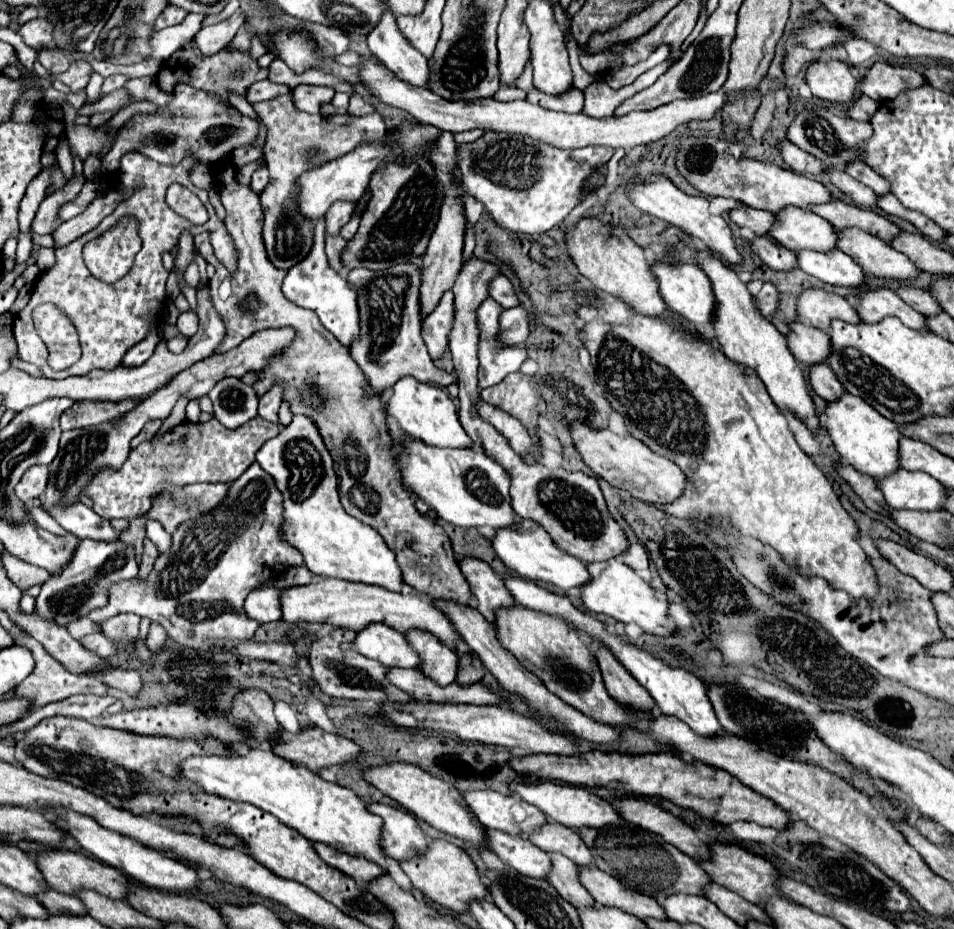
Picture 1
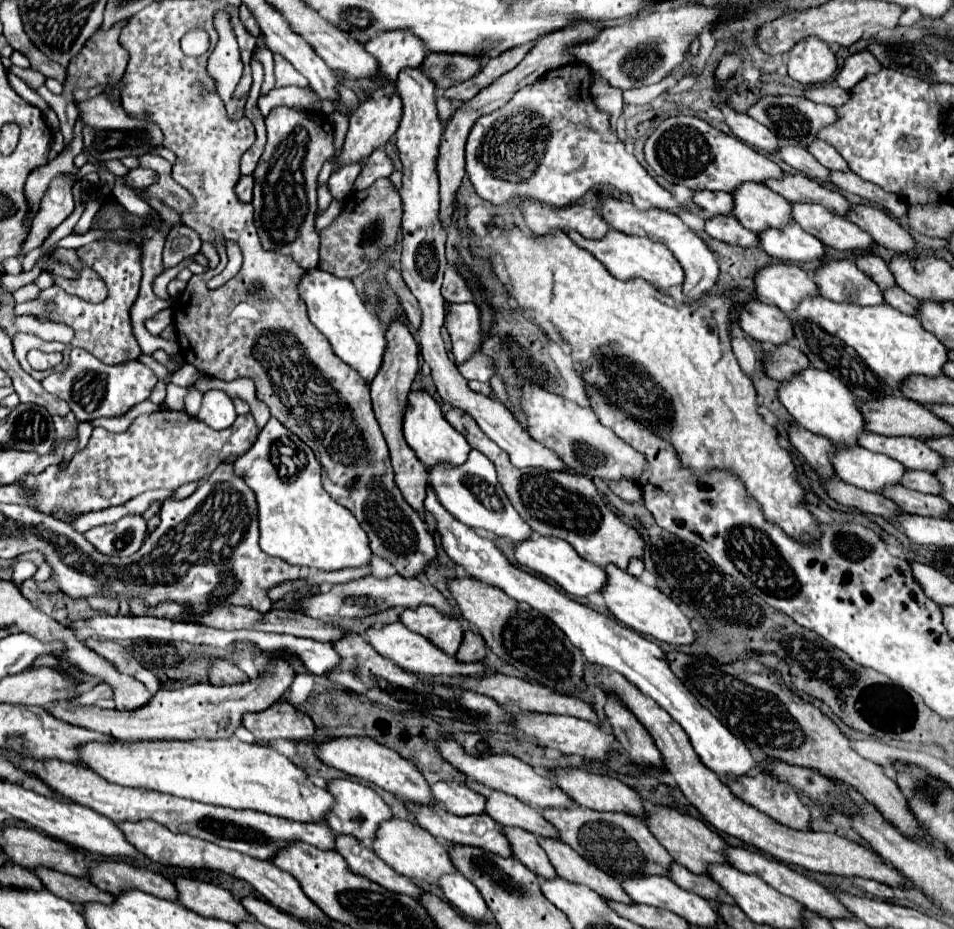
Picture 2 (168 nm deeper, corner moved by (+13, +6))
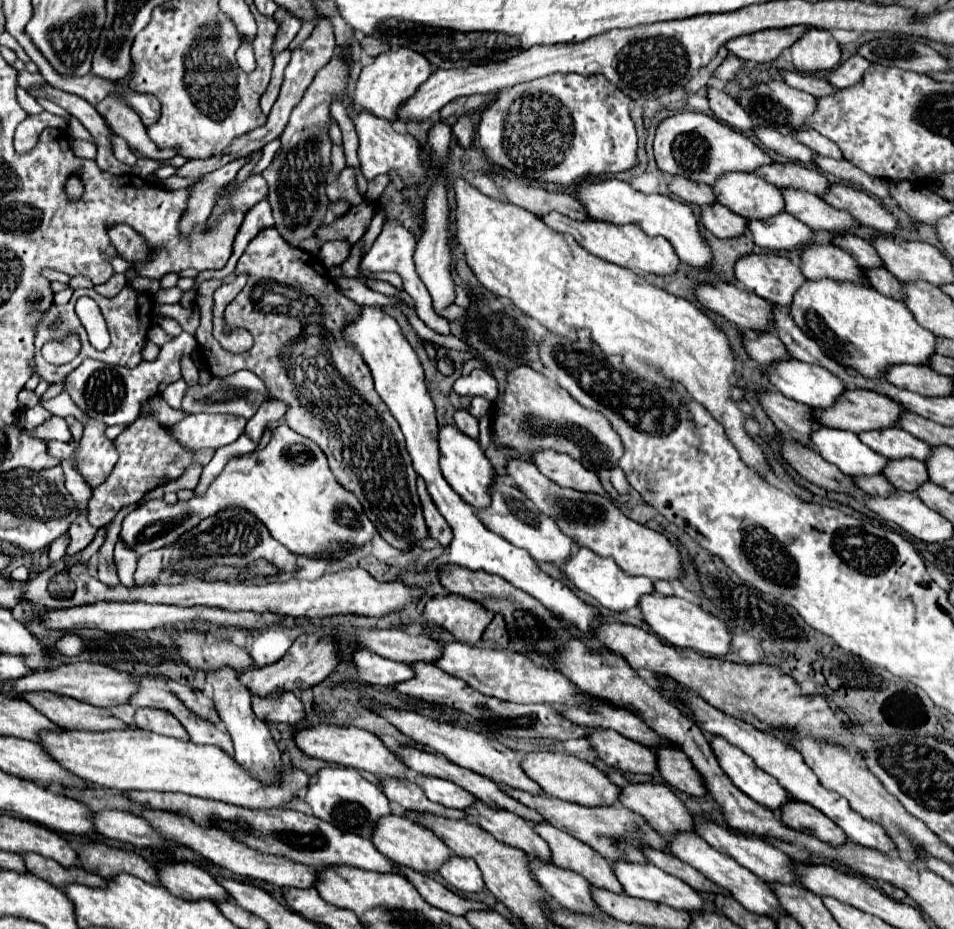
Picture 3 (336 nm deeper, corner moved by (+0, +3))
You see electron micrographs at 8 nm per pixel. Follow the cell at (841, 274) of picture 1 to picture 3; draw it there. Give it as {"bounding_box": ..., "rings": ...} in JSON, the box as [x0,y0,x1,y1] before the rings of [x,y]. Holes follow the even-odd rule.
{"bounding_box":[748,211,812,251],"rings":[[[786,211],[768,219],[748,219],[748,233],[758,247],[772,251],[800,249],[812,243],[812,229]]]}

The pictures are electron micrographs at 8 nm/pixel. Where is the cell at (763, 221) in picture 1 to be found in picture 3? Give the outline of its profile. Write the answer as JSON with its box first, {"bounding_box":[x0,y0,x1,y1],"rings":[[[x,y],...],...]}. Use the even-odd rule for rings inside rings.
{"bounding_box":[668,175,716,205],"rings":[[[672,175],[670,183],[668,183],[668,189],[688,201],[688,203],[696,203],[696,205],[710,205],[716,201],[714,193],[712,193],[712,187],[710,185],[704,185],[704,183],[698,183],[698,181],[690,181],[686,177],[680,177],[680,175]]]}

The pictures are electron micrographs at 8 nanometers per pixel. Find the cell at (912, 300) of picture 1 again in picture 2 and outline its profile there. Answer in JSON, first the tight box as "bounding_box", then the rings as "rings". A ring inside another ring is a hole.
{"bounding_box":[855,254,897,290],"rings":[[[863,254],[863,256],[855,258],[855,264],[857,264],[859,270],[863,270],[873,282],[877,282],[877,286],[879,286],[881,290],[887,290],[887,288],[897,286],[893,272],[889,270],[889,266],[887,266],[879,256],[875,256],[875,254]]]}

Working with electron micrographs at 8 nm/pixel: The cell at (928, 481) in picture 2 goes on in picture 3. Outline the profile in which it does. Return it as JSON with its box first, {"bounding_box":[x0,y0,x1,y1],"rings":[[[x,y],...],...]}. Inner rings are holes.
{"bounding_box":[882,457,928,493],"rings":[[[912,457],[890,459],[888,465],[882,469],[882,475],[896,489],[904,489],[904,491],[910,491],[910,493],[916,493],[918,485],[928,481],[926,465],[918,459],[912,459]]]}

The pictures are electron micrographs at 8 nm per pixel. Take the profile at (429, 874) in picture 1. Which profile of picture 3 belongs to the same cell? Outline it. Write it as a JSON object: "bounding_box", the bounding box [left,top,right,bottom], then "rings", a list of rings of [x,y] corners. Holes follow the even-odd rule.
{"bounding_box":[372,815,450,873],"rings":[[[404,815],[380,817],[380,821],[376,821],[376,827],[372,831],[372,843],[382,855],[396,861],[398,865],[406,865],[410,869],[424,871],[424,873],[438,871],[438,867],[450,857],[450,849],[444,845],[444,841],[440,841],[440,837],[436,837],[430,829],[416,825]]]}

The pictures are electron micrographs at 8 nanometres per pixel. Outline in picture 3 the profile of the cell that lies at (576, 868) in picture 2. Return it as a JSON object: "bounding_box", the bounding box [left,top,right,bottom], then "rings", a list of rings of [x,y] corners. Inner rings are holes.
{"bounding_box":[532,821,622,893],"rings":[[[546,821],[532,823],[532,827],[548,843],[554,865],[580,873],[584,879],[588,879],[596,887],[622,893],[616,881],[616,875],[612,873],[610,863],[600,853],[596,853],[590,845],[578,841],[576,837],[568,835],[566,831],[556,829],[554,825]]]}

